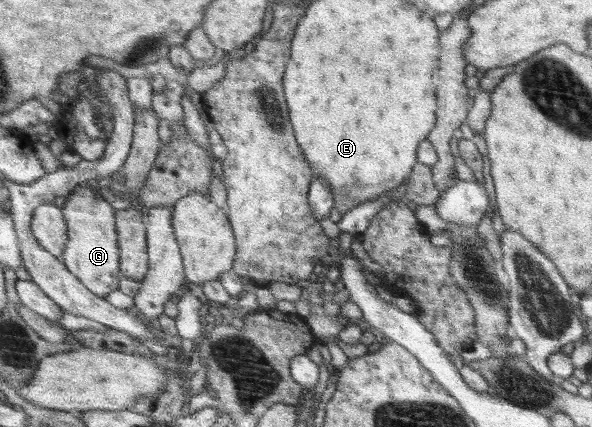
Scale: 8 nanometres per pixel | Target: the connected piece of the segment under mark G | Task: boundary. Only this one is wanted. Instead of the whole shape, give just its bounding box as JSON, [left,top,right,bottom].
[62,184,124,297]

